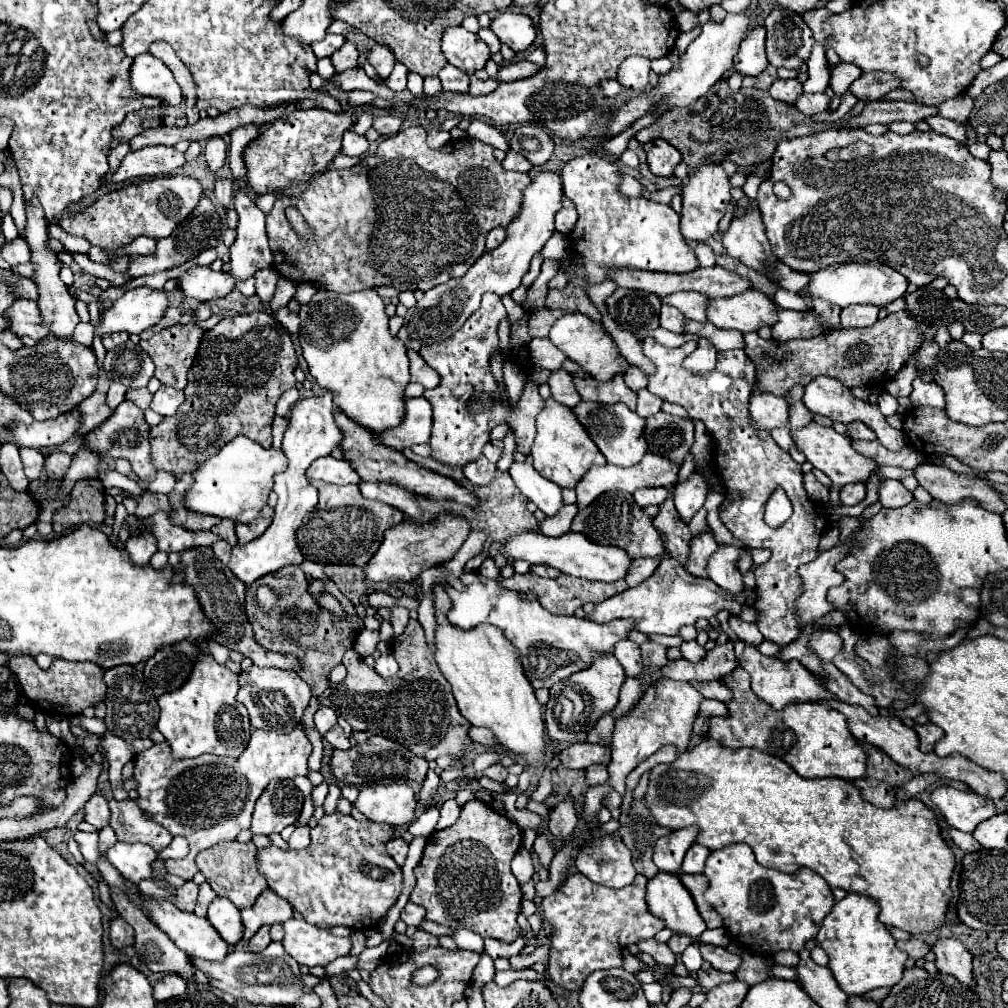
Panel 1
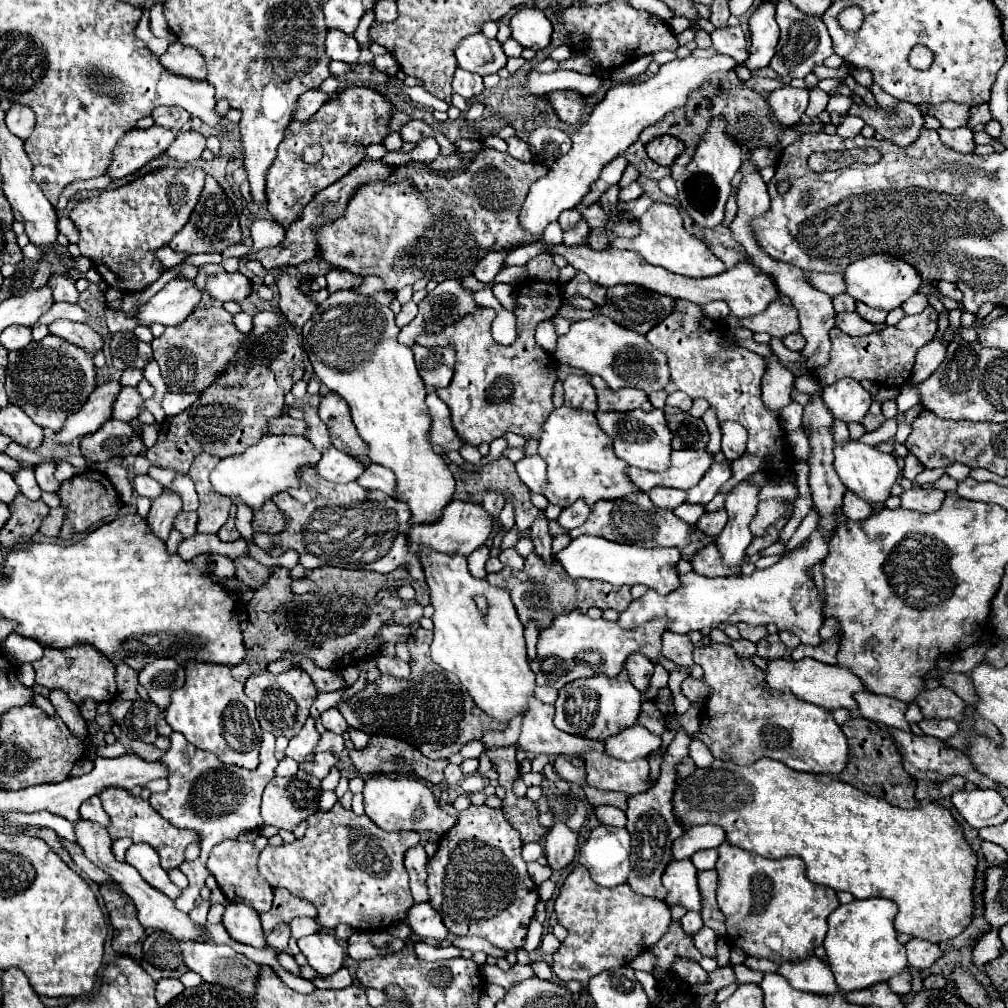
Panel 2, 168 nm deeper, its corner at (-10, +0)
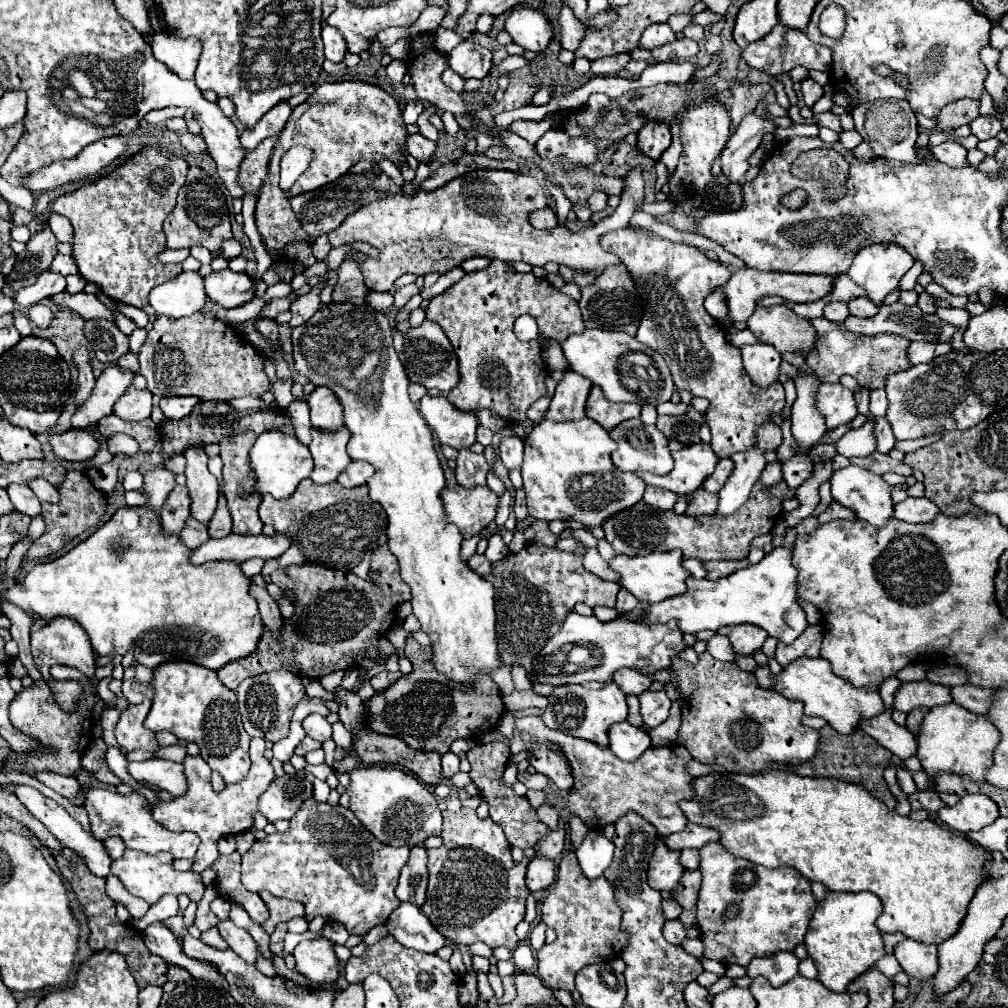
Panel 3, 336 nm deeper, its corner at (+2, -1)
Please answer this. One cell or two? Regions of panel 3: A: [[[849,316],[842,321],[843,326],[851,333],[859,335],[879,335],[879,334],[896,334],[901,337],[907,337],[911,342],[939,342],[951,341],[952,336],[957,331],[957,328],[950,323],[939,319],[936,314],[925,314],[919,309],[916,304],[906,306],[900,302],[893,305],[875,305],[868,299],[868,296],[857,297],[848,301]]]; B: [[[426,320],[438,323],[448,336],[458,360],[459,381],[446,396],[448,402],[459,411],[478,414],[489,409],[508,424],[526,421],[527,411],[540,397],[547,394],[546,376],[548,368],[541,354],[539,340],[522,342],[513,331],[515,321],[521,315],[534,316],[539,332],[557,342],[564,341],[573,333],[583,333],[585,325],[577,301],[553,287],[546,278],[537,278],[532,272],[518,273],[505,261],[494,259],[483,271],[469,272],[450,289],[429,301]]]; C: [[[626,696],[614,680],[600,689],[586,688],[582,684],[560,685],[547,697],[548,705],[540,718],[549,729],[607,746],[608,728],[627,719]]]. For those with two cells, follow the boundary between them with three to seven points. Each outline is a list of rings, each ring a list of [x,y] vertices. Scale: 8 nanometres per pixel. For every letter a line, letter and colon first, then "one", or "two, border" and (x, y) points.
A: two, border (879, 305), (878, 310), (872, 316), (849, 315)
B: one
C: one

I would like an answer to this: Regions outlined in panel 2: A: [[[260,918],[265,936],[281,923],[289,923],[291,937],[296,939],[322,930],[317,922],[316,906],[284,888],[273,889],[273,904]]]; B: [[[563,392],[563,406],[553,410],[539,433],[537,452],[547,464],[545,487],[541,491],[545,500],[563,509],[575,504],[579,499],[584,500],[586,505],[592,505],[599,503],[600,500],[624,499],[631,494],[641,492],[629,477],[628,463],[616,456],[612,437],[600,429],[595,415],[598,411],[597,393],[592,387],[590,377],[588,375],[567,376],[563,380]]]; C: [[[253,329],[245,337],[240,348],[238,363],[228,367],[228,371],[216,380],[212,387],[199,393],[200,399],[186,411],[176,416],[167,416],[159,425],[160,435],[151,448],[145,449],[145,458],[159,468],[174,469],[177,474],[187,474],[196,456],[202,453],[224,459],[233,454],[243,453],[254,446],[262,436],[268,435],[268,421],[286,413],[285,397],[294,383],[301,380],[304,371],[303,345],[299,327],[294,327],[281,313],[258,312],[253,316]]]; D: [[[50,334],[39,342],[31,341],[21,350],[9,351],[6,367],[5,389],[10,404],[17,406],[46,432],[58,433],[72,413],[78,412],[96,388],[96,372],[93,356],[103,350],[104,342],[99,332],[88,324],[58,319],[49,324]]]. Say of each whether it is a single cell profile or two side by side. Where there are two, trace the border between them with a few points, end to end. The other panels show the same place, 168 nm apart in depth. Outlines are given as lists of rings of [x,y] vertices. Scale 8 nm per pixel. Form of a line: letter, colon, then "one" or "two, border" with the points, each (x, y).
A: two, border (316, 919), (308, 916), (299, 916), (289, 923)
B: two, border (563, 406), (567, 405), (576, 409), (595, 412)
C: one
D: two, border (50, 333), (63, 337), (92, 356)

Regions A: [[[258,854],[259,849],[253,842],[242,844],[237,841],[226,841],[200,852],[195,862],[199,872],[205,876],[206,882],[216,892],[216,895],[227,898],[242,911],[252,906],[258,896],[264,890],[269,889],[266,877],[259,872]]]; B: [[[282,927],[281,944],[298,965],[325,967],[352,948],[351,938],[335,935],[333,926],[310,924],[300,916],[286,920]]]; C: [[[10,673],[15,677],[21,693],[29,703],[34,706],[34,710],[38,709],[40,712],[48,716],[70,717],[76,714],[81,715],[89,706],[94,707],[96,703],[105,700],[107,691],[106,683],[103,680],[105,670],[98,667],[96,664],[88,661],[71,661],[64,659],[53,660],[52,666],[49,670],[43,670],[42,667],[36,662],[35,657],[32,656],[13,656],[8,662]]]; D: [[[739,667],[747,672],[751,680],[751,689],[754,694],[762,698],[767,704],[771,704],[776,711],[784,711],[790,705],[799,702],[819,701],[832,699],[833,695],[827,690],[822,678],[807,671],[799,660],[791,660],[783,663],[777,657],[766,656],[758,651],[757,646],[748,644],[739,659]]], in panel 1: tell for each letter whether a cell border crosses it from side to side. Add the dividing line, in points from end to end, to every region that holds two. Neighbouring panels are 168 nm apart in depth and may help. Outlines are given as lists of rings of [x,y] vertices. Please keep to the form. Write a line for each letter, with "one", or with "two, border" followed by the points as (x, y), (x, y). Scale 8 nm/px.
A: one
B: one
C: one
D: one

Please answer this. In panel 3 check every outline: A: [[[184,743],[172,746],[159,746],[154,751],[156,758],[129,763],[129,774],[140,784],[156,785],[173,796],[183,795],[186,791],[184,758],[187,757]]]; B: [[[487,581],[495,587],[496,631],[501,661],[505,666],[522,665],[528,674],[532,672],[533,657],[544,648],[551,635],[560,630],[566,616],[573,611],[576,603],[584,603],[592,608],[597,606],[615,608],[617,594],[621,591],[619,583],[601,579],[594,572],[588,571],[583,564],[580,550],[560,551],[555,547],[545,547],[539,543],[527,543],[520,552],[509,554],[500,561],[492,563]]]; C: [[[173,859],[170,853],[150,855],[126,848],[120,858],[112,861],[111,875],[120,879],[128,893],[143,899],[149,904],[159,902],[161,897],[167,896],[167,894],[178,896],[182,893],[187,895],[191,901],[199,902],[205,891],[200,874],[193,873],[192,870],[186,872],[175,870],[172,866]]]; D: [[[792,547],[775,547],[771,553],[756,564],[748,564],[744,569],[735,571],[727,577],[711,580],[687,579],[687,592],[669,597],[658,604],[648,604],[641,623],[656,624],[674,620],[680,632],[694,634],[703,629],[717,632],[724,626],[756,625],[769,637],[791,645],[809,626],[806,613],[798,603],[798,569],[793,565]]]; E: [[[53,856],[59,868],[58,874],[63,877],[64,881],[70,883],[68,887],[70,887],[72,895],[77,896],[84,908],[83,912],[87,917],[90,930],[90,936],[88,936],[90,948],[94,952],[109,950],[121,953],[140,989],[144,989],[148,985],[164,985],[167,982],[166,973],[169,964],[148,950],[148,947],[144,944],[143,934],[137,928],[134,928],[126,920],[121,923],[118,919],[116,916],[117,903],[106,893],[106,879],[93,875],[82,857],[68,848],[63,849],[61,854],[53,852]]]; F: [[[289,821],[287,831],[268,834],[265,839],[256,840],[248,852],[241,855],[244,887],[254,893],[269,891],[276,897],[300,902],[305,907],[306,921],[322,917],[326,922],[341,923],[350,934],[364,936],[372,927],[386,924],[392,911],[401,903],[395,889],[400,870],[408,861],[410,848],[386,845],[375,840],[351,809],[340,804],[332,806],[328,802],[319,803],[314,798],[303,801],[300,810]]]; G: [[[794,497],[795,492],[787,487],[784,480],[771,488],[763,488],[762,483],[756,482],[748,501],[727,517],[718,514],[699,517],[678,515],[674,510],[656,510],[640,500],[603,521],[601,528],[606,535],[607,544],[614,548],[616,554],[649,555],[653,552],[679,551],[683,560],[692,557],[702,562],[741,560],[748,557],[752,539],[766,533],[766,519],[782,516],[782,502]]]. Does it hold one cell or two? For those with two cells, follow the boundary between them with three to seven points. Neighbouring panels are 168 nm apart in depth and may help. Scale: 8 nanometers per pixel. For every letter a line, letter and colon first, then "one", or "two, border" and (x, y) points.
A: two, border (156, 758), (170, 759), (181, 763)
B: one
C: one
D: one
E: one
F: one
G: one

